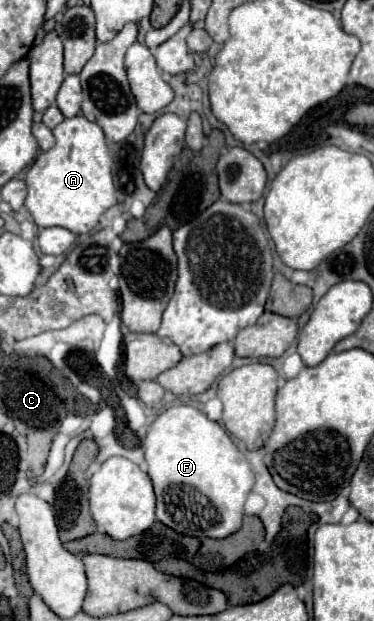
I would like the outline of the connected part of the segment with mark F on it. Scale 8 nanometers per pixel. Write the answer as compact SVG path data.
M174 405L162 411L150 425L144 439L148 475L156 491L156 517L170 529L192 537L222 539L236 533L242 525L244 501L254 485L254 473L244 453L234 445L222 425L208 419L192 405Z

